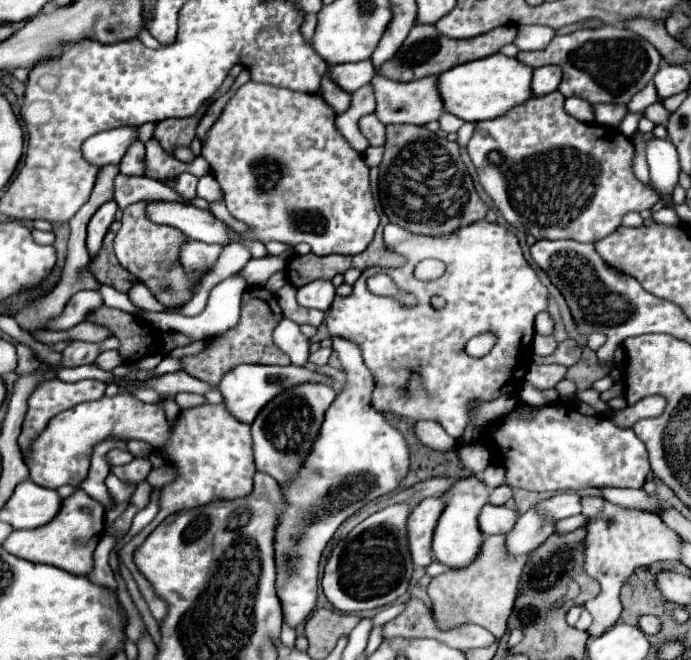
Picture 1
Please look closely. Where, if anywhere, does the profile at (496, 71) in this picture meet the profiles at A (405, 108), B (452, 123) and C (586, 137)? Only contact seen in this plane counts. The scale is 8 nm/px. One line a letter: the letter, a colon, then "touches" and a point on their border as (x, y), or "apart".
A: touches (439, 95)
B: touches (454, 115)
C: touches (506, 112)

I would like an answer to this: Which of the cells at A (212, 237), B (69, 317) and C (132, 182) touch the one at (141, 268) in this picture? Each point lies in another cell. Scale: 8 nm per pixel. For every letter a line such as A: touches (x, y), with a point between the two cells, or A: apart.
A: touches (161, 224)
B: apart
C: touches (134, 202)

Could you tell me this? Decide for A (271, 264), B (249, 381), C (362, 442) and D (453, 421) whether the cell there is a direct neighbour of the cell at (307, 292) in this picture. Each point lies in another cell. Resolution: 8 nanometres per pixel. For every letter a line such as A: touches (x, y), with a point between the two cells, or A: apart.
A: apart
B: apart
C: apart
D: touches (331, 303)

